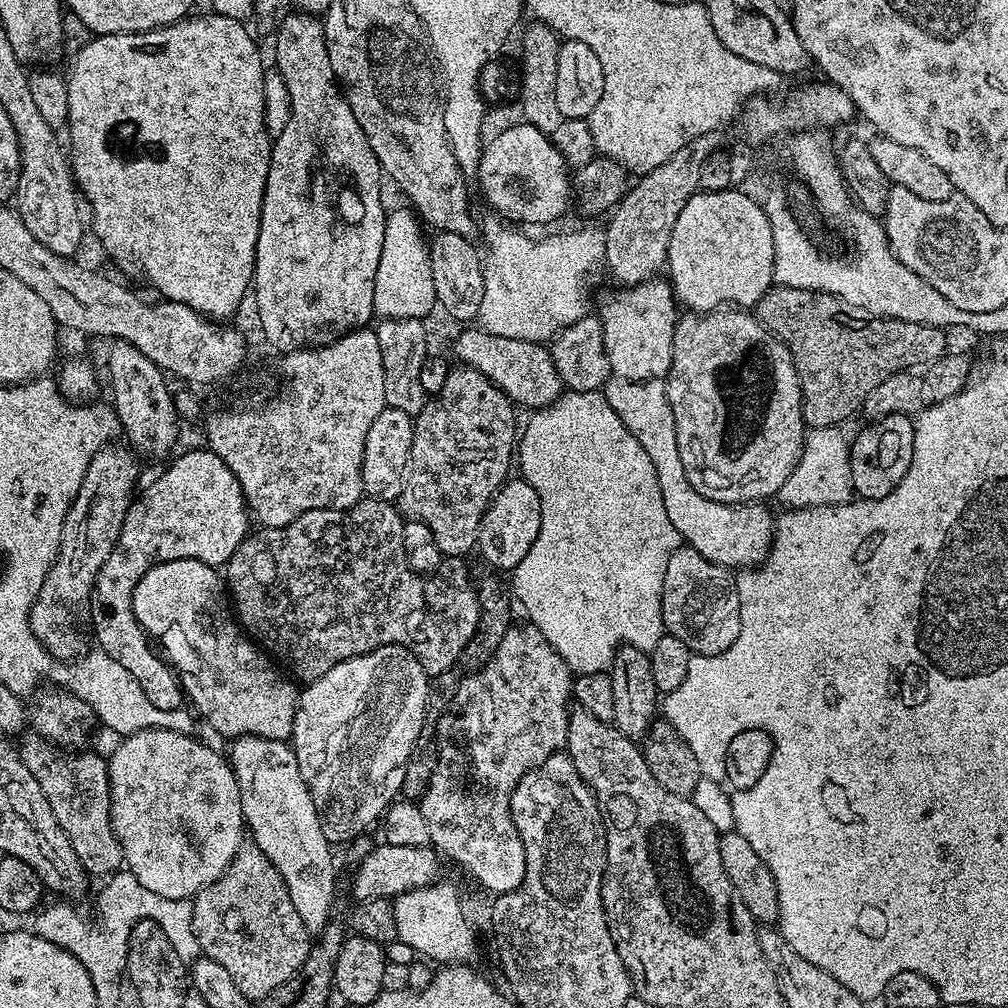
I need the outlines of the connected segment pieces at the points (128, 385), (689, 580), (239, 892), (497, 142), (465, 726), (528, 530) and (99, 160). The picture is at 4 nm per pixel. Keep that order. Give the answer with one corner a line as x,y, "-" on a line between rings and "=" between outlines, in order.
116,340
113,345
108,352
106,380
107,383
108,380
112,383
111,403
120,419
123,435
128,435
127,443
141,457
153,456
156,460
163,456
171,457
177,451
176,439
180,436
182,420
176,410
173,389
168,389
169,377
163,368
150,362
150,358
146,358
146,354
142,354
142,350
134,345
127,344
124,340
=
681,546
670,554
666,578
662,578
662,618
667,635
682,638
693,653
719,656
738,638
740,599
736,576
721,564
710,562
698,550
=
251,842
241,844
226,871
213,884
196,893
191,906
192,929
200,943
201,953
214,958
214,962
219,962
250,1002
268,996
278,990
278,986
293,979
304,967
308,951
314,943
302,918
298,918
294,902
290,902
290,894
286,890
282,874
278,874
270,858
266,858
266,854
=
527,122
512,124
504,128
492,141
483,145
480,153
480,166
475,179
480,180
480,192
484,200
493,208
497,217
517,225
524,224
552,224
574,200
574,180
570,175
568,163
557,150
549,133
538,130
=
530,622
517,623
512,626
506,636
502,638
498,648
493,652
488,662
479,670
472,670
469,676
461,682
456,688
456,693
452,696
452,701
448,704
448,709
439,713
439,719
436,721
436,744
439,763
433,770
432,776
428,780
428,789
418,800
422,814
426,814
426,822
430,825
431,847
435,848
437,853
449,856
456,864
461,864
470,875
474,876
491,894
501,892
512,892
518,886
522,886
524,875
526,874
526,850
522,846
522,838
512,821
512,811
510,810
511,798
514,790
518,786
520,779
530,770
534,770
546,758
550,758
554,753
561,751
568,742
568,713
570,711
570,701
574,696
574,673
565,660
546,642
542,630
538,630
=
509,478
496,491
496,496
486,510
484,521
480,524
478,552
484,555
484,560
488,563
485,565
493,569
515,570
518,562
526,558
530,546
534,546
538,530
542,530
542,502
538,498
538,490
534,490
534,486
527,484
523,478
=
207,14
208,16
189,15
187,18
177,20
174,24
167,24
164,28
156,28
152,32
123,32
122,34
110,34
109,36
96,36
87,44
81,52
71,61
72,76
67,77
68,82
68,119
66,129
72,135
72,148
70,144
70,163
72,165
72,174
82,193
83,199
92,207
92,220
90,216
90,228
96,231
96,236
100,239
100,244
104,247
104,252
110,259
116,263
116,268
120,272
125,272
132,280
149,280
154,287
161,293
159,294
165,300
173,300
179,304
185,304
201,312
216,322
224,322
240,308
240,303
244,300
244,295
249,295
250,289
254,284
256,274
256,247
258,246
258,230
260,229
260,219
262,218
262,206
264,205
264,191
266,190
266,178
270,170
270,158
272,157
273,137
268,135
268,127
264,124
264,74
266,65
260,57
260,48
256,45
257,37
251,31
247,32
245,25
234,18

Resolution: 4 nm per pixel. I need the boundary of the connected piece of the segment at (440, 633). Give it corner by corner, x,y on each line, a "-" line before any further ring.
361,498
353,508
347,510
339,508
310,510
306,514
294,518
294,522
290,522
286,526
278,526
277,528
261,527
260,532
253,531
245,536
243,542
238,546
238,550
234,550
234,554
228,559
226,565
226,571
228,571
228,576
226,572
226,588
230,593
235,615
238,617
245,633
261,649
271,653
297,681
311,682
317,680
322,678
322,674
326,674
326,670
338,666
338,662
346,662
355,656
372,652
378,646
390,646
391,644
402,644
405,648
411,648
413,654
418,658
418,662
422,662
422,666
428,671
429,677
436,678
436,676
442,675
443,672
450,671
455,666
456,659
460,660
465,655
468,643
475,636
476,627
479,625
481,607
474,591
474,576
473,573
468,573
468,568
464,565
465,561
461,557
453,555
449,555
441,563
438,574
429,575
427,579
423,575
413,572
410,562
406,562
406,550
404,549
405,523
405,517
395,503
386,500

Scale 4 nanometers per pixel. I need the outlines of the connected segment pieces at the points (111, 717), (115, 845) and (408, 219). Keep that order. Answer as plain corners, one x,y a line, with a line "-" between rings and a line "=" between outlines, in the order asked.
92,650
87,656
81,656
79,660
61,662
51,676
56,676
53,685
64,680
61,688
67,688
74,695
80,692
78,698
82,698
92,707
97,721
105,729
118,732
121,737
151,728
165,728
185,734
193,731
193,713
187,707
178,710
158,710
158,706
154,706
154,702
146,698
134,674
130,674
130,670
124,669
119,662
114,662
114,658
110,658
105,652
=
35,734
25,735
24,738
24,745
21,743
18,748
22,762
26,762
38,786
42,786
42,794
46,794
46,802
50,802
50,810
54,810
58,826
62,826
66,838
70,838
70,846
74,846
74,854
78,854
78,862
82,862
84,871
92,878
107,878
121,871
124,855
112,829
107,759
94,750
75,752
61,748
=
411,207
396,208
387,213
384,218
384,233
382,234
382,258
378,258
378,274
374,274
375,315
386,320
398,318
414,318
419,320
427,317
431,308
437,307
436,291
434,290
434,274
430,274
429,241
424,240
425,229
422,221

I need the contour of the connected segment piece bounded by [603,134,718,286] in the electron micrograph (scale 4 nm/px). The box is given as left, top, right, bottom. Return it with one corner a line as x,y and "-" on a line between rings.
712,134
696,137
682,146
678,154
670,154
662,166
643,173
640,181
637,184
635,181
619,204
611,209
607,217
608,228
603,229
604,260
610,271
617,272
624,279
625,285
639,284
642,280
655,277
659,273
656,271
665,267
674,222
678,222
682,206
690,202
693,194
701,191
699,178
702,166
718,148
715,138

